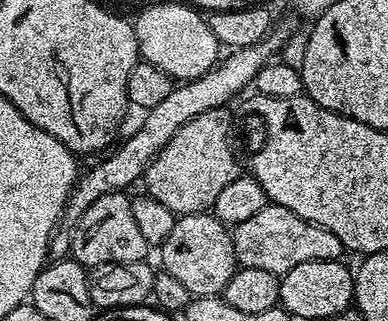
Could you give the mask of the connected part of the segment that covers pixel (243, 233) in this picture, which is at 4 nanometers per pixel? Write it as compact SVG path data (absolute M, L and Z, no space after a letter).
M266 202L259 214L239 222L232 229L235 258L242 268L271 270L277 276L284 276L287 270L299 266L299 262L319 262L320 260L341 260L343 249L341 240L318 224L299 218L287 206Z

